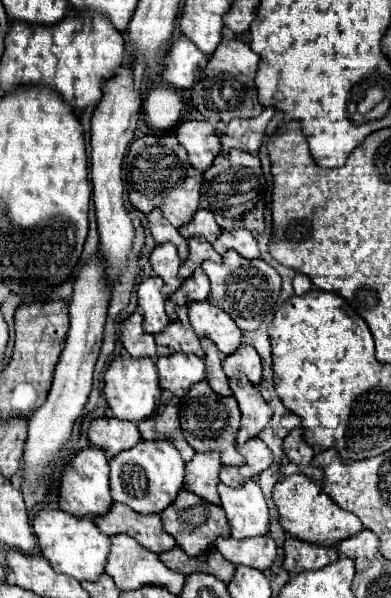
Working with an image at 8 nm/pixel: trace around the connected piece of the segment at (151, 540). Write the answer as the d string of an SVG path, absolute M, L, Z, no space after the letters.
M113 502L111 510L105 516L93 518L93 522L107 536L117 536L125 532L155 554L169 552L171 548L175 548L175 540L171 534L165 532L159 514L143 516L119 502Z

